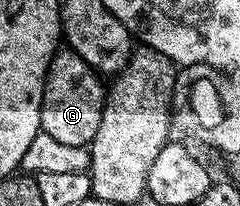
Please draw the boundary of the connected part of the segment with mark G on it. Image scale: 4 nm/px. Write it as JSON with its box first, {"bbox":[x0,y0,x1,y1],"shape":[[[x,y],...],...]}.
{"bbox":[39,46,105,146],"shape":[[[67,46],[60,47],[47,74],[43,87],[43,105],[39,127],[45,134],[65,142],[68,146],[87,146],[101,126],[101,114],[105,99],[105,84],[94,71],[89,70],[85,61]]]}

